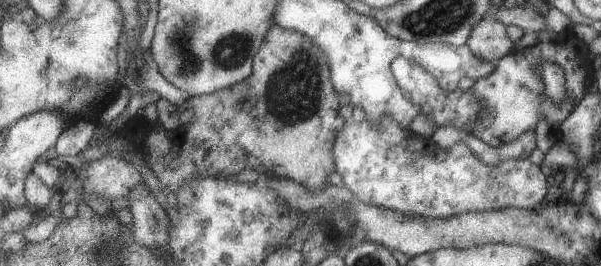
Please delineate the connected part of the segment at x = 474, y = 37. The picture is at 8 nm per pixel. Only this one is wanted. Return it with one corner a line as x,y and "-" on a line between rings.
484,17
479,21
465,44
474,57
490,63
496,63
515,48
506,34
506,26
492,17

